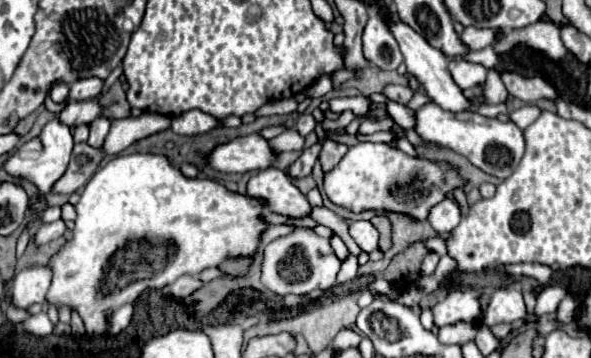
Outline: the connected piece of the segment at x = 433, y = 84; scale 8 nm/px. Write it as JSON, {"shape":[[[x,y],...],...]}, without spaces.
{"shape":[[[389,23],[391,25],[391,31],[395,33],[395,39],[397,39],[397,43],[401,45],[401,53],[403,53],[403,57],[405,57],[405,65],[407,65],[407,73],[409,75],[415,75],[419,81],[421,81],[421,85],[425,87],[425,93],[439,105],[439,107],[443,107],[443,109],[447,109],[447,111],[465,111],[465,109],[469,109],[469,101],[463,97],[463,93],[461,93],[461,89],[455,85],[455,81],[453,81],[453,77],[451,77],[451,73],[449,73],[449,69],[447,69],[447,59],[445,59],[445,55],[443,53],[439,53],[439,49],[435,49],[435,47],[431,47],[419,33],[415,33],[409,25],[405,25],[405,23],[397,23],[397,25],[393,25],[393,23]]]}

